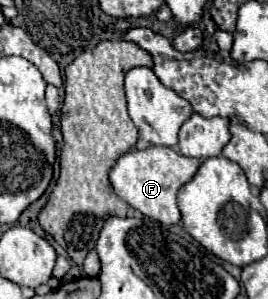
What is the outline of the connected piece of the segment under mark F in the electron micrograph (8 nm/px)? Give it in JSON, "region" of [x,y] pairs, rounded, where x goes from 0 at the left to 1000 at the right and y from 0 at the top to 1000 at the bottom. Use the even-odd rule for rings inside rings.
{"region":[[[567,485],[537,505],[493,498],[463,512],[410,572],[410,612],[440,659],[455,659],[485,692],[522,706],[545,726],[604,753],[649,753],[672,739],[672,699],[657,686],[657,645],[672,619],[701,612],[731,565],[746,559],[746,532],[694,525],[642,492],[590,492]]]}

